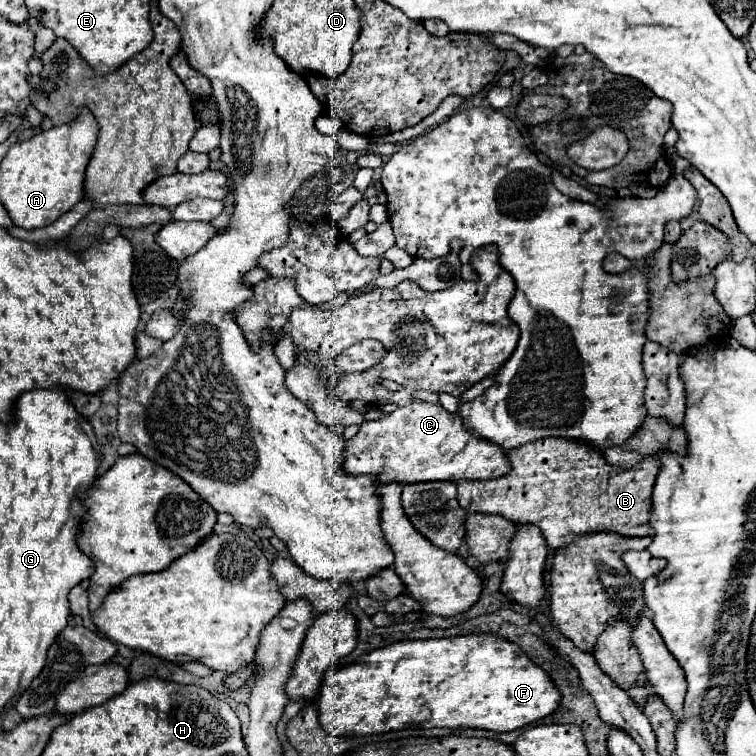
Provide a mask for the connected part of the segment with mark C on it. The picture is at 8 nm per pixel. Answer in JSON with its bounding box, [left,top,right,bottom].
[346,401,512,483]

